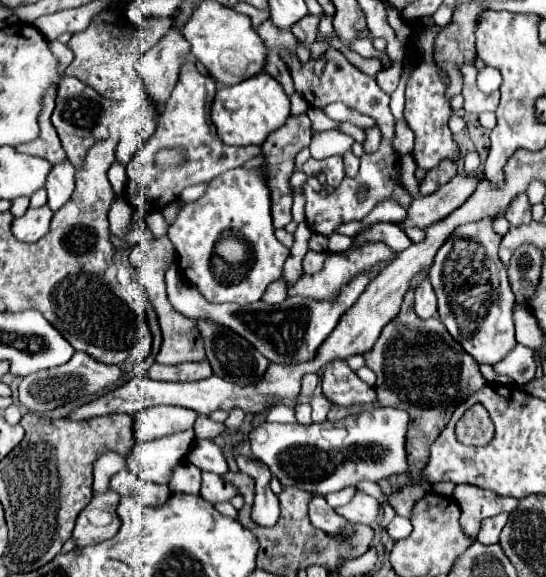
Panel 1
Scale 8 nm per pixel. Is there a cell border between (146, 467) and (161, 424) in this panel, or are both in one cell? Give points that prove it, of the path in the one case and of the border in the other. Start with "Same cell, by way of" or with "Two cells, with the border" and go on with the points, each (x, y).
Two cells, with the border (137, 441), (155, 441), (157, 438), (167, 437), (173, 435), (174, 433), (181, 433), (185, 430), (193, 430)

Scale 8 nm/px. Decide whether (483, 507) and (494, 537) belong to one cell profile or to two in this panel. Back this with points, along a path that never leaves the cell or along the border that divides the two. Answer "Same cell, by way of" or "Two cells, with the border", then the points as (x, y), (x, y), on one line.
Two cells, with the border (476, 540), (476, 537), (478, 536), (481, 527), (481, 522), (484, 519), (499, 515), (500, 513), (509, 514)

